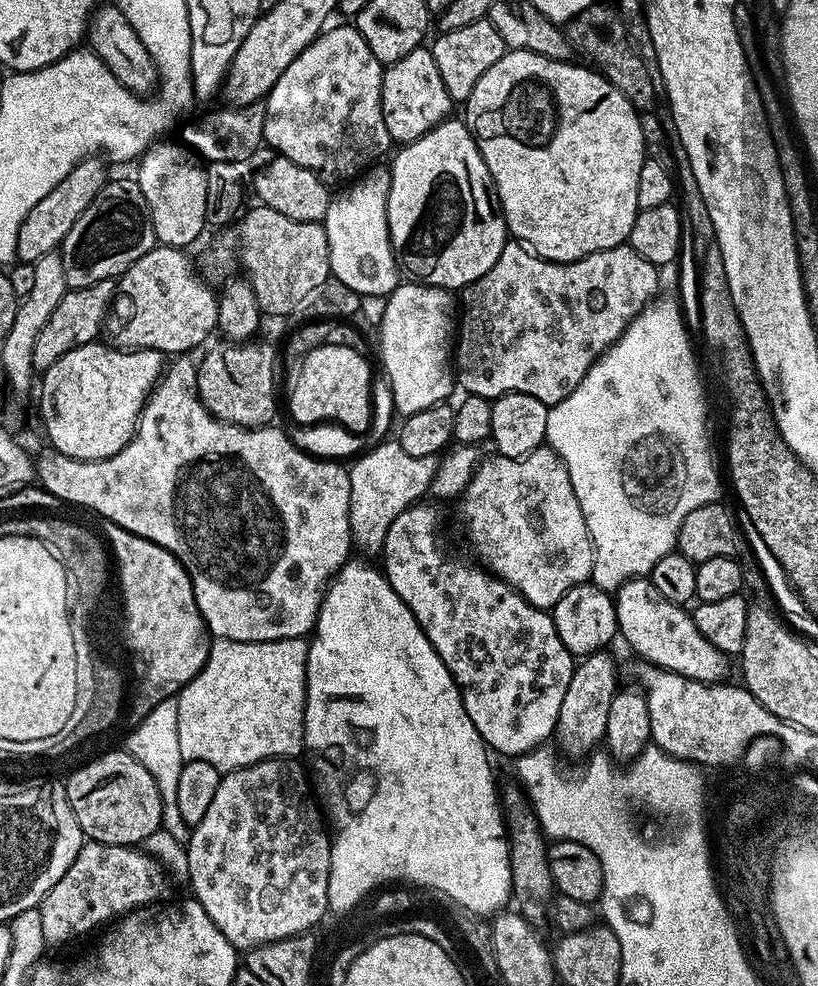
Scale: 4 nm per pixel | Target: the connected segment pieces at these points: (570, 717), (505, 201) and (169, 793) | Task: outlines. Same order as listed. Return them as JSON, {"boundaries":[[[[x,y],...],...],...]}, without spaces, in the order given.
{"boundaries":[[[[605,650],[585,656],[572,671],[570,685],[566,688],[565,697],[562,698],[554,733],[555,743],[558,742],[561,748],[559,751],[565,757],[568,755],[578,760],[583,759],[606,738],[610,702],[616,696],[619,685],[616,662],[609,654],[610,652]]],[[[521,48],[505,51],[504,57],[494,62],[494,66],[490,66],[490,70],[482,74],[482,78],[478,78],[478,86],[474,86],[470,98],[463,105],[462,113],[462,119],[472,132],[472,137],[476,139],[478,150],[486,162],[486,170],[492,179],[492,187],[509,233],[543,260],[555,260],[558,264],[568,264],[571,260],[581,260],[583,256],[607,248],[617,248],[629,239],[631,227],[634,226],[637,213],[641,210],[638,206],[638,174],[642,174],[646,159],[646,143],[642,136],[638,109],[627,100],[622,90],[610,83],[607,76],[591,67],[579,68],[572,63],[568,60],[551,60],[542,54],[534,54]]],[[[175,698],[158,702],[158,706],[154,706],[154,710],[150,710],[150,714],[146,714],[146,718],[142,718],[142,722],[131,730],[133,732],[128,736],[126,751],[142,762],[142,766],[150,770],[150,778],[158,782],[164,803],[163,831],[171,834],[179,844],[187,845],[192,828],[182,822],[182,814],[178,810],[178,777],[182,775],[182,766],[186,763],[178,746],[178,702]]]]}

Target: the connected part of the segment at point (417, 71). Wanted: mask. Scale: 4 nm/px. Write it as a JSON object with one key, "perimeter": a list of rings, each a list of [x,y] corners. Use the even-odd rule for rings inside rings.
{"perimeter":[[[421,46],[410,50],[406,58],[398,58],[398,62],[385,67],[382,118],[390,138],[397,145],[403,146],[422,138],[431,128],[449,119],[451,112],[448,111],[451,108],[454,108],[454,101],[450,94],[446,94],[446,86],[442,86],[442,74],[438,74],[431,47]]]}

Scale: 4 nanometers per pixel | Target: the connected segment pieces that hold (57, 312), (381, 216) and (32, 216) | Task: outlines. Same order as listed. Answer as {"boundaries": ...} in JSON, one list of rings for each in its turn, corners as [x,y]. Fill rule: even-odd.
{"boundaries":[[[[103,280],[94,282],[94,286],[73,288],[62,298],[62,302],[58,302],[58,306],[54,306],[50,322],[42,326],[38,333],[38,342],[34,342],[34,369],[37,373],[44,373],[47,368],[54,366],[54,362],[58,362],[62,354],[83,344],[93,343],[101,335],[104,315],[116,294],[116,286],[116,280]]],[[[373,166],[355,177],[340,193],[333,195],[322,221],[326,242],[330,246],[332,275],[346,282],[361,298],[386,298],[401,283],[402,272],[390,242],[388,229],[388,195],[391,171]],[[349,187],[349,188],[348,188]]],[[[94,155],[78,162],[78,166],[74,166],[74,170],[70,170],[70,174],[66,174],[66,178],[62,178],[62,182],[58,182],[58,186],[54,186],[50,194],[46,194],[46,198],[42,198],[42,202],[30,210],[30,214],[26,214],[18,230],[17,261],[35,264],[38,258],[57,251],[64,243],[66,234],[70,234],[70,226],[82,218],[86,206],[94,202],[94,198],[110,179],[108,168],[100,159],[99,155]]]]}

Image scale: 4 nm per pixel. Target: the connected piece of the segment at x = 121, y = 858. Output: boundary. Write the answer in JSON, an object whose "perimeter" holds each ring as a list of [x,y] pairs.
{"perimeter":[[[85,843],[78,858],[74,858],[74,866],[70,866],[70,870],[66,870],[66,874],[62,874],[58,882],[54,882],[54,886],[44,895],[43,902],[38,906],[42,914],[45,945],[68,944],[71,940],[80,940],[83,936],[90,935],[95,928],[103,929],[136,909],[155,905],[155,900],[163,898],[164,891],[168,888],[168,880],[170,881],[170,876],[164,865],[139,847],[126,844]]]}

